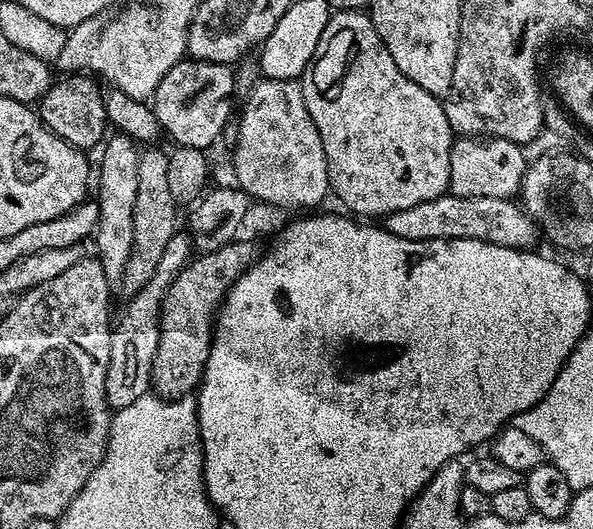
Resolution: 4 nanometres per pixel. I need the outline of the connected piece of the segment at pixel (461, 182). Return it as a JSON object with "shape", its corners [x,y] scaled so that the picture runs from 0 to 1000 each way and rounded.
{"shape":[[[776,259],[762,268],[755,355],[774,372],[863,376],[879,363],[885,318],[887,302],[879,276],[868,274],[865,267],[838,259],[821,263]]]}

